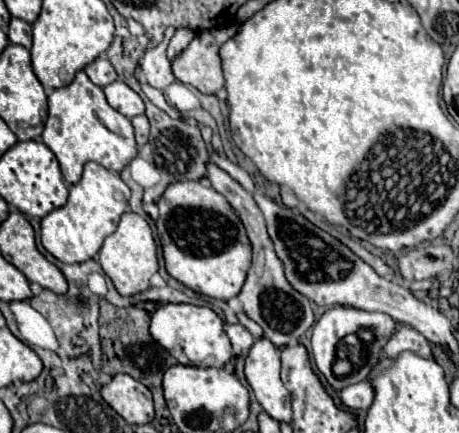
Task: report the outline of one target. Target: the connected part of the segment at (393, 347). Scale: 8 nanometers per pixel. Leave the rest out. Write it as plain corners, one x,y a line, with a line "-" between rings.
396,322
396,328
390,334
384,352
388,356
398,356
404,350
420,352
420,356
432,356
430,346
428,346
428,340
424,340
424,336
420,336
418,330
414,330
410,324

